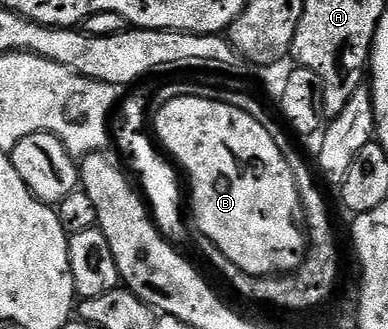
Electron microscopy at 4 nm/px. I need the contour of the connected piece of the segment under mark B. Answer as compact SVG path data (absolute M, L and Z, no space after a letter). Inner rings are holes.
M206 94L177 96L172 98L172 102L161 105L157 112L152 120L157 143L173 157L184 176L186 171L190 179L191 196L189 192L188 200L194 203L197 231L208 237L232 263L240 266L240 270L253 276L285 276L299 271L308 251L302 195L298 193L296 178L285 154L280 146L276 146L266 127L244 110L212 100Z

